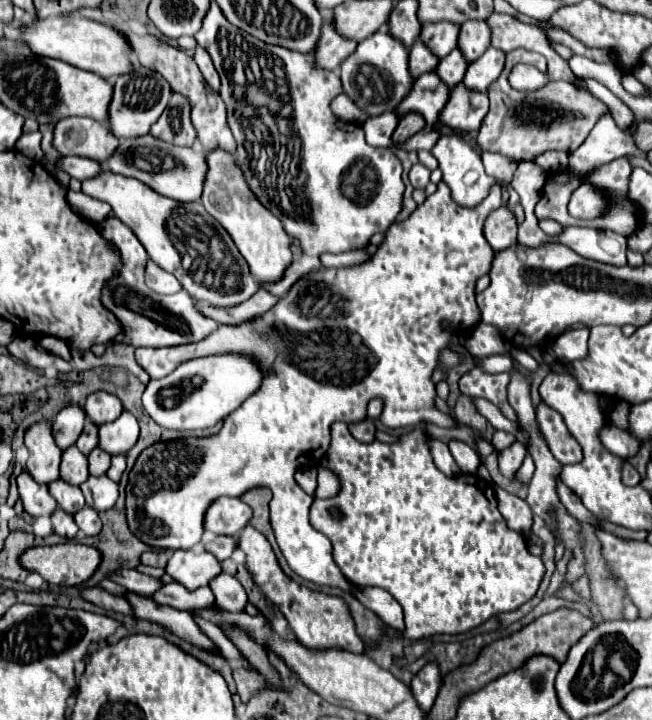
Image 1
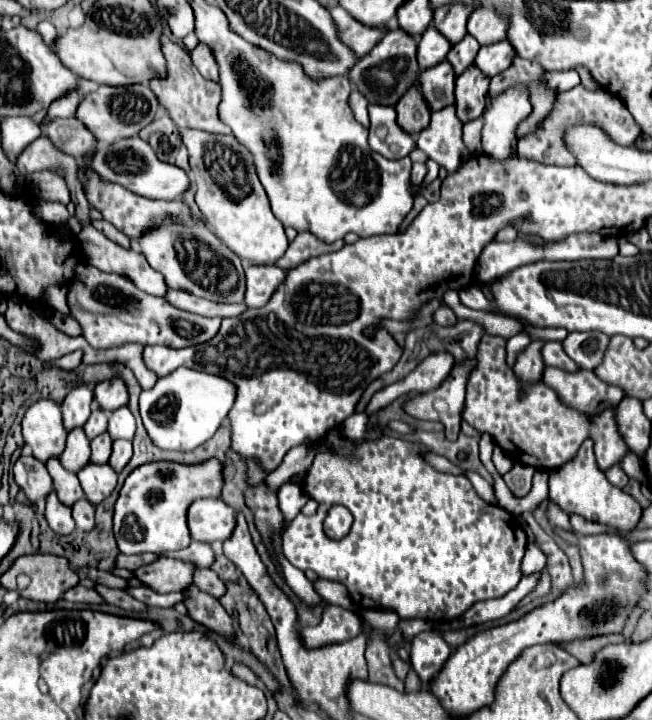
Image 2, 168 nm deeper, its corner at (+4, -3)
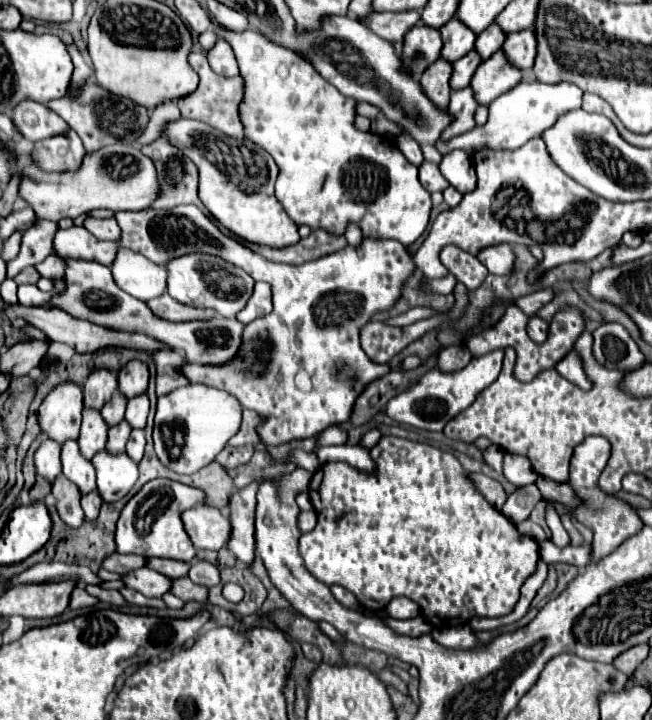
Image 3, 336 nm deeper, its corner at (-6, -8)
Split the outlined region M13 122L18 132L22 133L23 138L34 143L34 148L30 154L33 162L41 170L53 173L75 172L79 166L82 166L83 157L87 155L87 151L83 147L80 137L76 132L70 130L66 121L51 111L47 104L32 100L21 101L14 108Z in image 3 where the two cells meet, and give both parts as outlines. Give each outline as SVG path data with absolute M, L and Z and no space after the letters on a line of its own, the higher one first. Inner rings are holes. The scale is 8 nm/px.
M21 101L13 111L13 122L18 132L22 133L32 143L37 143L58 134L65 134L70 130L66 121L51 111L47 104L36 101Z
M67 130L65 134L50 137L34 143L31 150L33 162L45 172L75 172L82 166L87 151L78 134Z

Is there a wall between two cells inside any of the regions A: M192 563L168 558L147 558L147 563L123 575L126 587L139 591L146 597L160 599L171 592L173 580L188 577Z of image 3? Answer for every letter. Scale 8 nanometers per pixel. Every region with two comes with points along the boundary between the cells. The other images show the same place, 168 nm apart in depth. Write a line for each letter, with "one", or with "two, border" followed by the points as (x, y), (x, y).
A: two, border (145, 566), (153, 568), (173, 579)

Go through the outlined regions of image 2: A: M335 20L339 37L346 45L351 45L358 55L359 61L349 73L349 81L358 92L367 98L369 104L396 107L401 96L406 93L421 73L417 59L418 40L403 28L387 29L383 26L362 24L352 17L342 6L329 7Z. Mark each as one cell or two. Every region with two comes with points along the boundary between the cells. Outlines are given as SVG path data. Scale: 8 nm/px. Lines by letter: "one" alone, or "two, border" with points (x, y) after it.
A: two, border (387, 29), (378, 42), (364, 55), (359, 57)

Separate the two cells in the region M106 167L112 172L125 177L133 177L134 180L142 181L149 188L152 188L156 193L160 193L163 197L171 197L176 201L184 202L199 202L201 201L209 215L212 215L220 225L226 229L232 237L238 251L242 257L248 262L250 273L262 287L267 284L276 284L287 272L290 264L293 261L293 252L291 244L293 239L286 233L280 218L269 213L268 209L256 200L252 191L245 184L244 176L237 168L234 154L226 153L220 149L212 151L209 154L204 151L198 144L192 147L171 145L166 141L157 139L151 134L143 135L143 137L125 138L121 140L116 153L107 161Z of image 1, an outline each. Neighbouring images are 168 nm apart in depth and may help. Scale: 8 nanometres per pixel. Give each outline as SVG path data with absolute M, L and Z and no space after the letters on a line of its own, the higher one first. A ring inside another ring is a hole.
M151 134L121 140L116 153L107 161L112 172L142 181L163 197L176 201L199 202L208 172L207 153L198 144L192 147L171 145Z
M216 149L207 154L207 163L208 172L200 200L202 205L228 231L238 251L248 262L257 284L262 287L276 284L292 264L294 256L290 246L293 239L286 233L280 218L269 213L253 196L240 168L236 166L234 154Z

